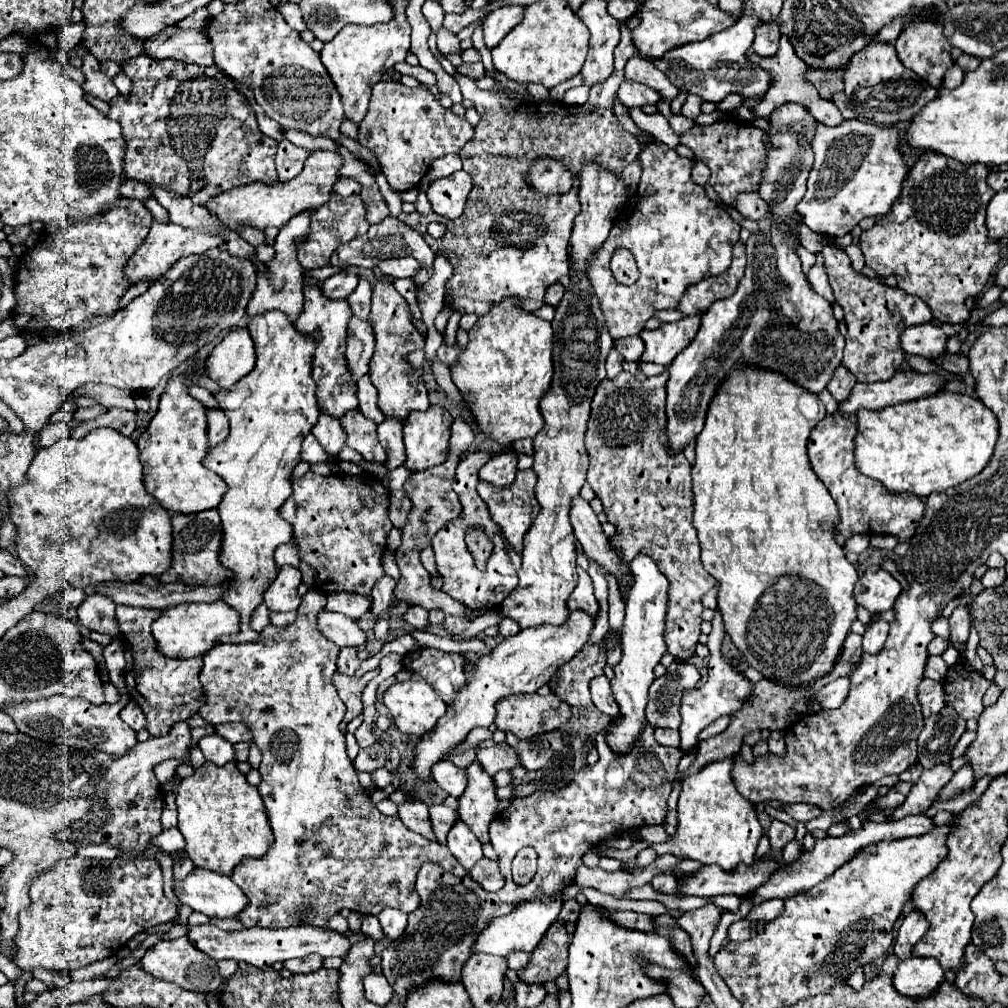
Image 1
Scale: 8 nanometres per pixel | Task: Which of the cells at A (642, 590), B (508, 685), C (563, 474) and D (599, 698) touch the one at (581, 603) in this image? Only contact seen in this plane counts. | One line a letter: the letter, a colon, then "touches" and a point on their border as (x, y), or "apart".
A: apart
B: touches (584, 611)
C: touches (573, 590)
D: apart

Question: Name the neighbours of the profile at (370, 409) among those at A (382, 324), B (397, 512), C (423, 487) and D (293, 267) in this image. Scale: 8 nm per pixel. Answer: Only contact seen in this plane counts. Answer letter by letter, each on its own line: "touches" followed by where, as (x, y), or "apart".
A: touches (376, 395)
B: apart
C: apart
D: apart

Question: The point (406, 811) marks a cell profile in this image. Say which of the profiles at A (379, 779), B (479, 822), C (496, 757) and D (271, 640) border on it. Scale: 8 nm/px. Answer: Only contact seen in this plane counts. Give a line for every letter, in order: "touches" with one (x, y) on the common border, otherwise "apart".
A: apart
B: apart
C: apart
D: touches (413, 831)

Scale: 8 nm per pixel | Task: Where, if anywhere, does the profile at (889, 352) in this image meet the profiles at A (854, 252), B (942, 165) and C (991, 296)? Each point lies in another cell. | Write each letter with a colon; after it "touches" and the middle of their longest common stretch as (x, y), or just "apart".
A: touches (850, 262)
B: touches (920, 298)
C: apart

